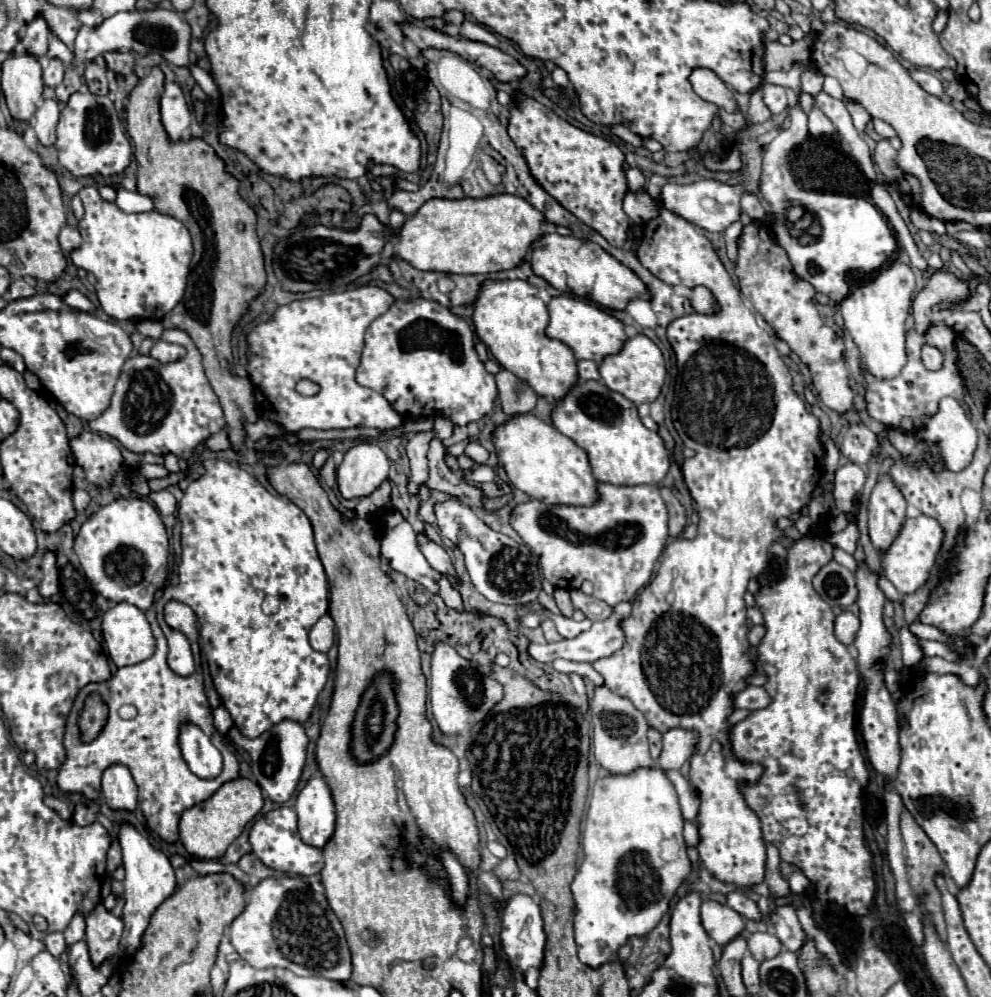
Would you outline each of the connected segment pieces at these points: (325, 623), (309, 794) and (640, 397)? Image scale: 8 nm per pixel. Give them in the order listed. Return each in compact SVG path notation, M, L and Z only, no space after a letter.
M326 613L324 617L318 619L318 623L312 627L310 631L310 645L316 649L316 651L322 651L326 653L332 643L334 643L335 624L330 617L330 613Z
M314 777L296 799L298 833L306 845L324 849L334 833L334 801L322 777Z
M636 335L624 343L620 353L608 355L600 363L600 375L608 389L622 393L626 399L640 405L640 403L656 401L656 397L660 395L660 389L664 385L664 379L666 379L666 367L664 367L664 357L662 357L662 351L658 349L658 345L652 343L646 335Z

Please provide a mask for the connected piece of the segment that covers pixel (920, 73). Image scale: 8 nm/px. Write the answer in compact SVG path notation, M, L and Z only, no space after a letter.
M914 69L910 75L912 75L912 79L914 79L924 91L928 91L928 93L932 93L932 95L936 95L936 97L944 97L942 81L940 81L934 73L930 73L930 71L926 71L926 69Z

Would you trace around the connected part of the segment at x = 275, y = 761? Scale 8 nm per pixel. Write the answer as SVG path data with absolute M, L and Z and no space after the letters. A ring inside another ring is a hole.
M280 721L276 723L272 729L264 731L260 737L256 739L248 739L244 737L236 727L228 733L228 737L242 749L248 751L250 759L252 759L252 775L254 781L264 789L264 793L276 801L276 803L284 803L292 797L292 793L296 791L298 783L300 783L300 775L306 763L306 747L308 747L308 737L306 731L300 723L296 721Z

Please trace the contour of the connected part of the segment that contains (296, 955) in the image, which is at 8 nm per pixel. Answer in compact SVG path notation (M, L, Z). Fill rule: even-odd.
M300 877L262 879L246 899L244 911L230 923L228 937L238 955L256 969L284 967L296 975L320 975L348 981L352 973L344 929L322 893L312 891Z

